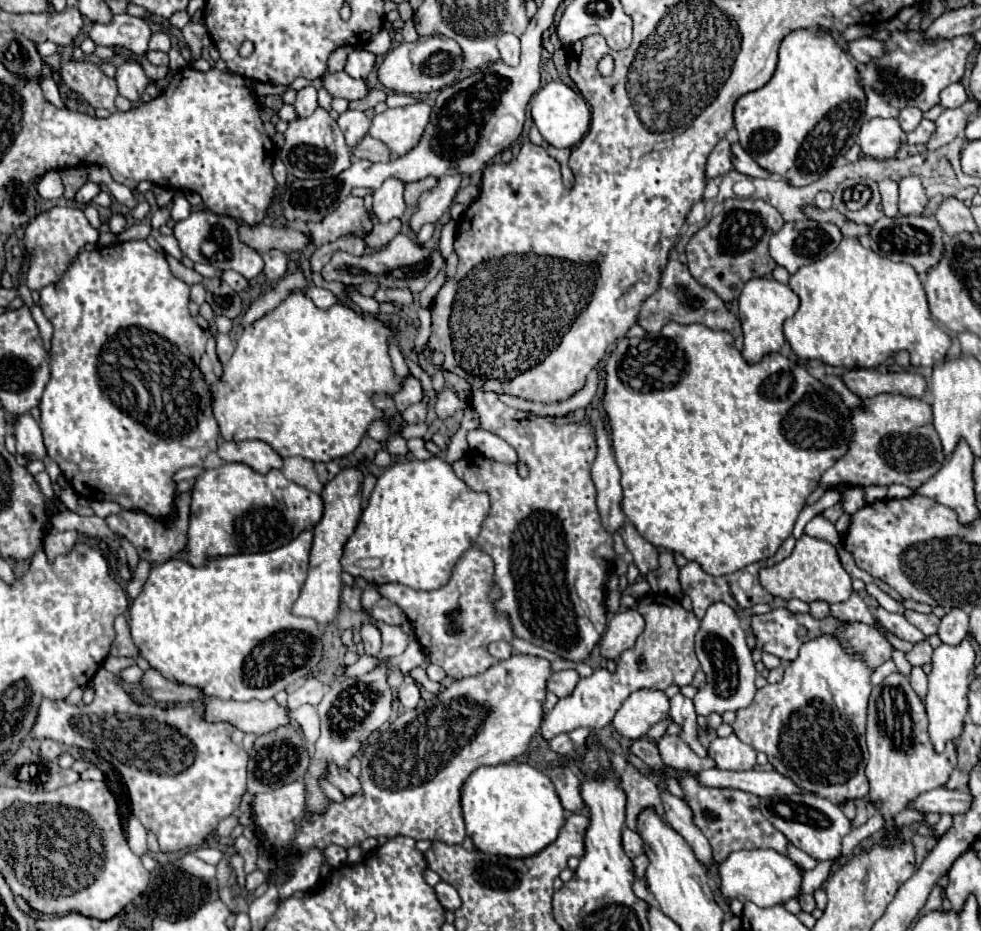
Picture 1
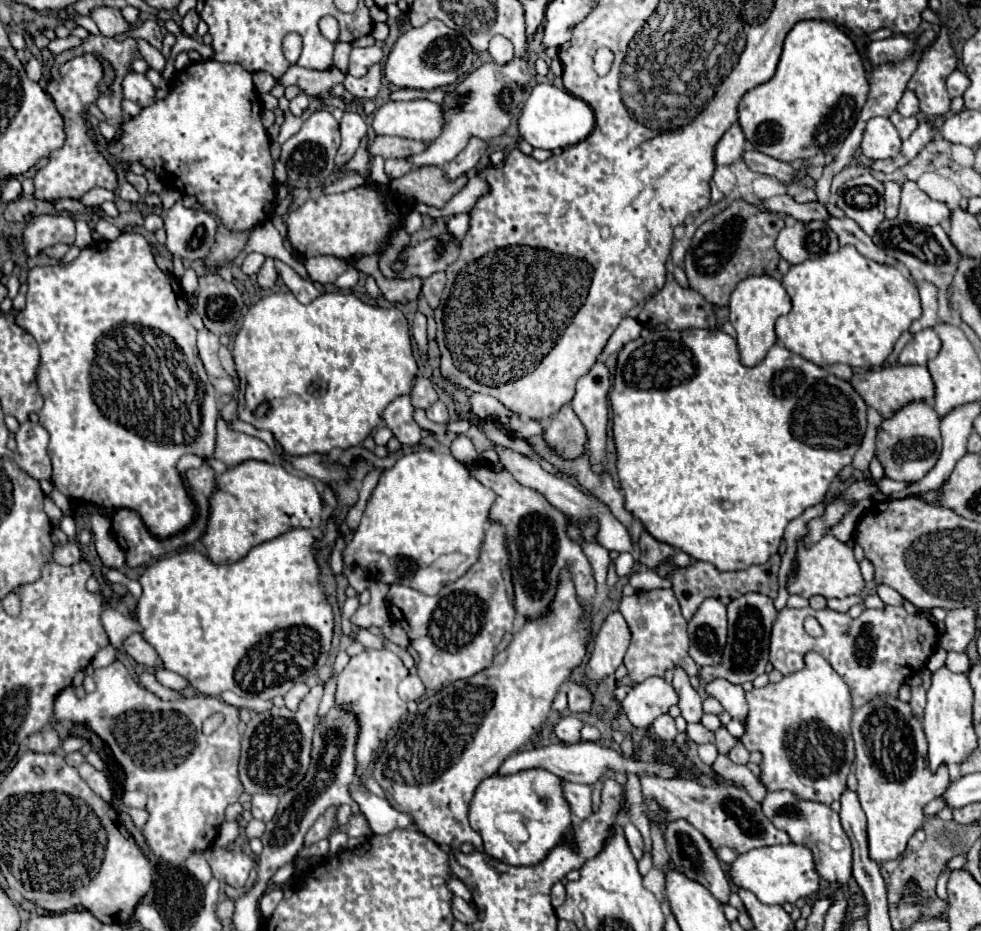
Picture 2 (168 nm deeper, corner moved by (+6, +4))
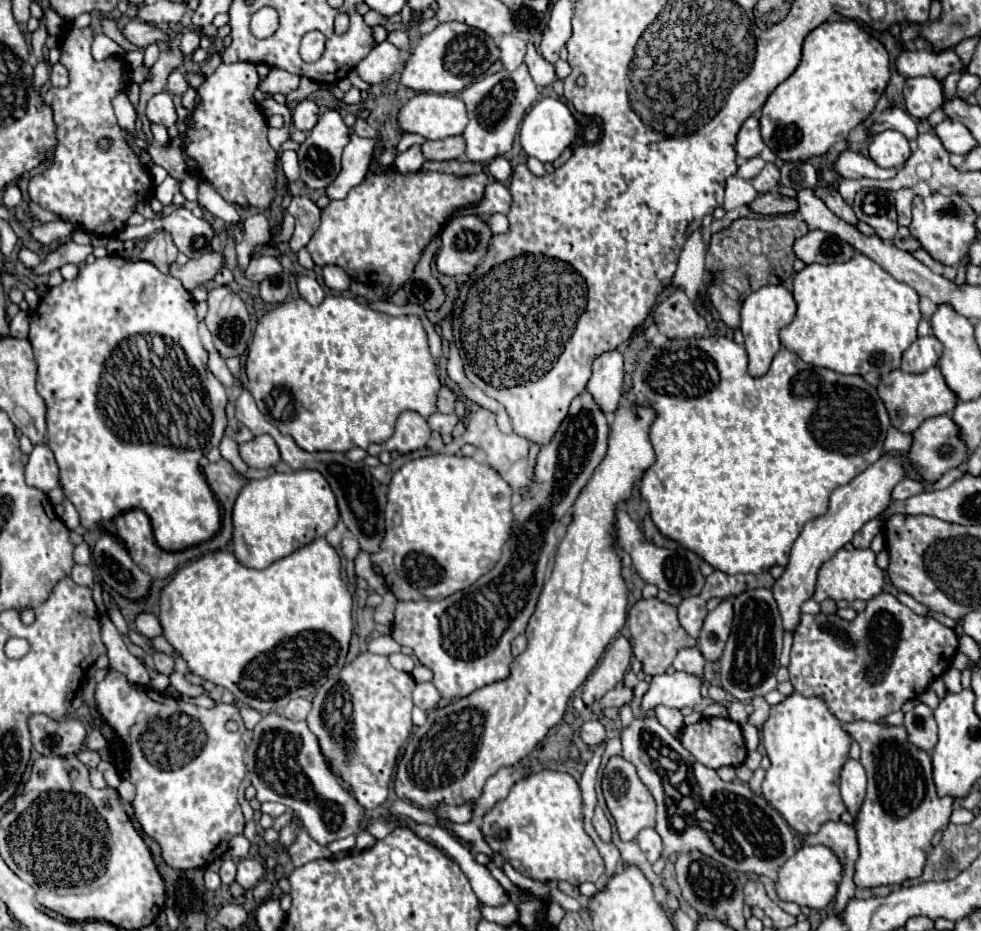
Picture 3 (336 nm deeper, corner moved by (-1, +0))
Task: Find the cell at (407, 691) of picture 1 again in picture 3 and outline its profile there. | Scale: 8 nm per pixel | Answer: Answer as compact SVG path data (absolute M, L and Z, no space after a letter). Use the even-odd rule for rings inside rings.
M431 682L417 684L415 690L413 690L413 702L421 710L433 710L439 700L441 700L441 696L439 696L437 688Z

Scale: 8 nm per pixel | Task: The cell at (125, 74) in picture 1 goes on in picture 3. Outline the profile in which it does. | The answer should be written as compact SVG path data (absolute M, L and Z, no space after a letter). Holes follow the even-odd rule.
M159 92L155 94L149 102L147 102L147 110L145 110L147 118L151 122L157 122L157 124L163 124L163 126L171 126L175 124L177 120L177 114L175 114L175 104L171 100L171 96L167 92Z

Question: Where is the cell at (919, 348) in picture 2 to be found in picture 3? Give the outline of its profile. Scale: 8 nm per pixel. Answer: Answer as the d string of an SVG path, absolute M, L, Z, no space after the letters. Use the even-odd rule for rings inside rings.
M855 254L851 260L841 264L805 266L793 278L793 298L797 302L795 320L781 330L779 338L785 348L795 352L807 364L823 366L841 374L863 374L863 376L867 372L887 374L899 366L903 372L919 374L935 366L943 354L943 344L933 334L925 338L917 338L917 324L921 320L919 294L909 284L895 280L865 254Z

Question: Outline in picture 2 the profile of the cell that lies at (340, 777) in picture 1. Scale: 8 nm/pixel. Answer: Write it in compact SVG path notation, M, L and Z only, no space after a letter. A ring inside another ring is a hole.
M354 782L350 786L350 794L352 794L352 800L360 806L362 814L366 814L368 824L370 824L374 834L388 834L394 828L410 828L410 826L414 826L412 816L394 810L388 804L388 800L374 796L364 784Z

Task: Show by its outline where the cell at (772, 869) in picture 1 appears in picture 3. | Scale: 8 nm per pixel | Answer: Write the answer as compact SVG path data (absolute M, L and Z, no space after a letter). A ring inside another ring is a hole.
M803 846L779 868L775 880L775 892L783 902L795 902L799 906L821 910L833 902L839 880L841 880L841 864L827 846Z

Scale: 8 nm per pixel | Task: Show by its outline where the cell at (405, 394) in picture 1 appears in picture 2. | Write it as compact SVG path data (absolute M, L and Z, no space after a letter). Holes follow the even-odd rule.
M400 396L390 402L382 414L386 426L404 446L416 446L420 442L420 426L414 420L414 406L410 396Z

